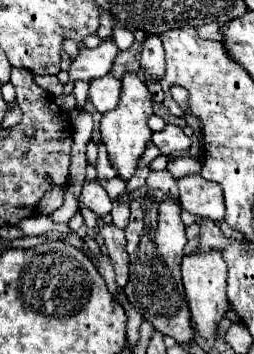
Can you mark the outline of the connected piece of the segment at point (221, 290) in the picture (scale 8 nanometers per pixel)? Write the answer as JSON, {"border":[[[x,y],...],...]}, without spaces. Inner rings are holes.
{"border":[[[209,250],[209,252],[191,252],[183,256],[181,262],[181,272],[183,272],[183,286],[185,286],[185,296],[189,302],[189,310],[193,316],[193,328],[203,336],[209,338],[217,326],[219,320],[223,318],[223,312],[229,308],[225,286],[227,286],[227,264],[225,258],[219,250]]]}

